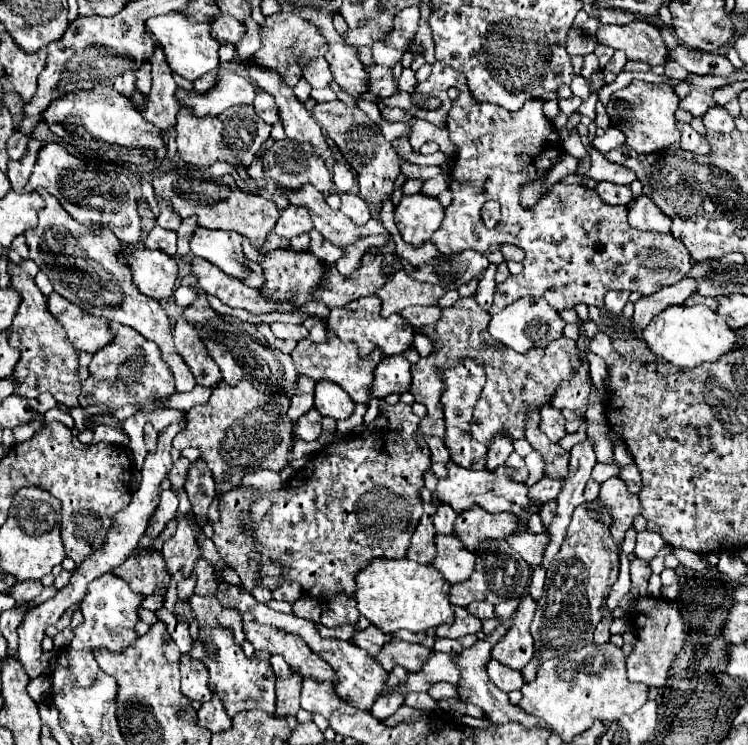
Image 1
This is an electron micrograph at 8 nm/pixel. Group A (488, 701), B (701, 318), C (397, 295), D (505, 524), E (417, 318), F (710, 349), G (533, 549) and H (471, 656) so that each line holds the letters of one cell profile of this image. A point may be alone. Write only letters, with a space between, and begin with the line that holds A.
A H
B F
C
D
E
G

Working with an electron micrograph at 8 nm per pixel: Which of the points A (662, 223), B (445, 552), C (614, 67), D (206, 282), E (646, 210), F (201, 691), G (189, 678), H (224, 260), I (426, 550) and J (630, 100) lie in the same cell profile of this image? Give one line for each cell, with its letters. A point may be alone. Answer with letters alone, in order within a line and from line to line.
A E
B
C
D
F G
H
I
J

